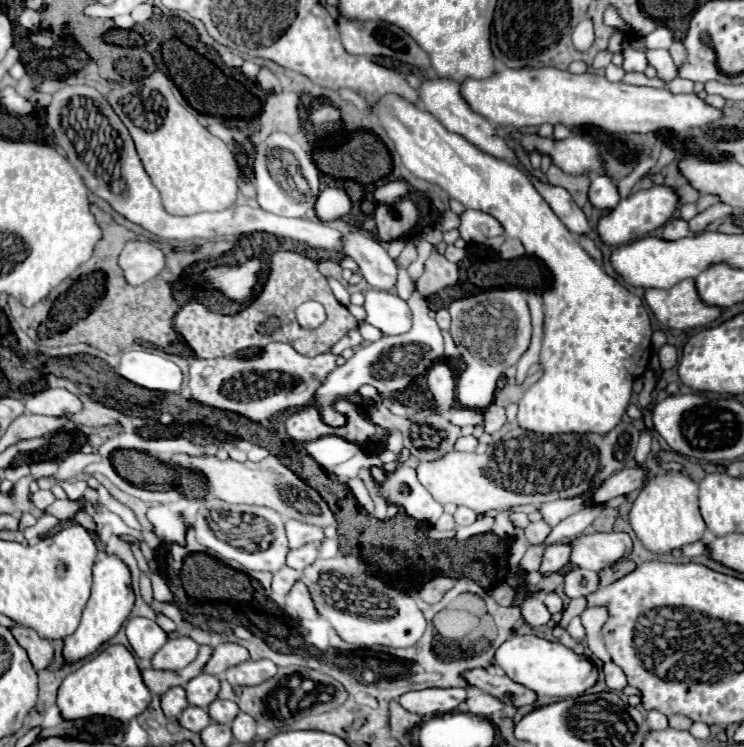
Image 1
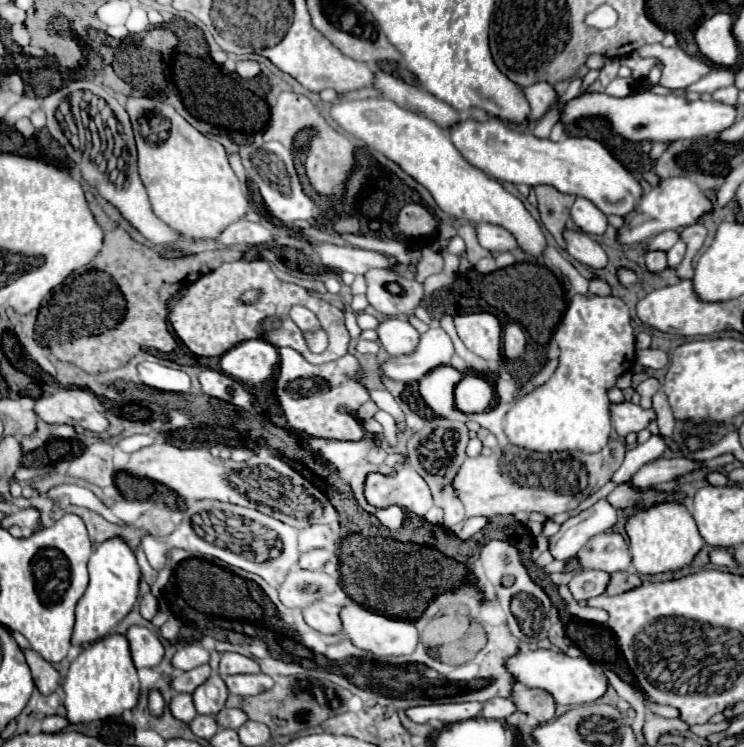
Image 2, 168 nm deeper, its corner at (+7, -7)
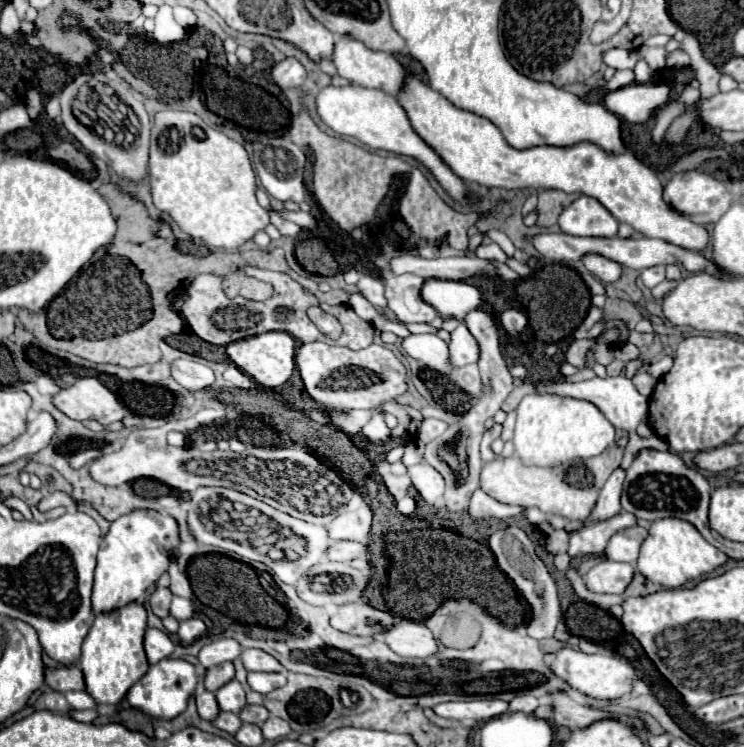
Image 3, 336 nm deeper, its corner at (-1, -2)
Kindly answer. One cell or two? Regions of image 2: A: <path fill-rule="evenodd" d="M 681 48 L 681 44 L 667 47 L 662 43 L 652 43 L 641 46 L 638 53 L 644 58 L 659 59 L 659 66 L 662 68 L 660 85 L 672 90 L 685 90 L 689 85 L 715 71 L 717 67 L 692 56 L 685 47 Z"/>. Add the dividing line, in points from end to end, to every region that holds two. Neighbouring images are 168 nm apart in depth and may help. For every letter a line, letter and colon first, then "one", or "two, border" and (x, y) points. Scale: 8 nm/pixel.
A: one

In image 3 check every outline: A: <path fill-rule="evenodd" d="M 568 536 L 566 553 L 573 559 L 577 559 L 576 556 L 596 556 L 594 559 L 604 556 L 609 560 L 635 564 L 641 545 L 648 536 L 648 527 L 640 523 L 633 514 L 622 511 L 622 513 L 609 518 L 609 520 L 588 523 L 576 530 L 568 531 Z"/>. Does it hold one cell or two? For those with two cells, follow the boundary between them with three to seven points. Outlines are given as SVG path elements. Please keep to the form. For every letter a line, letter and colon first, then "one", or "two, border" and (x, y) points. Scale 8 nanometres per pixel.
A: two, border (639, 523), (620, 529), (607, 542), (603, 555)

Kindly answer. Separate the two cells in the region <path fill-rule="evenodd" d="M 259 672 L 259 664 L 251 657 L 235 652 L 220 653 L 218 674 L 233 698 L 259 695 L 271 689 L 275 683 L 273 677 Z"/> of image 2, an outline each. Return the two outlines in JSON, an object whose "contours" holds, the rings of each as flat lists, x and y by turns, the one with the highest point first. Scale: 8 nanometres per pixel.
{"contours":[[[221,652,218,665,218,674,221,678,227,675,259,673,259,664,251,657,240,653]],[[265,673,227,675,223,678,223,682,233,698,234,695,235,698,259,695,266,689,271,689,275,683,273,677]]]}

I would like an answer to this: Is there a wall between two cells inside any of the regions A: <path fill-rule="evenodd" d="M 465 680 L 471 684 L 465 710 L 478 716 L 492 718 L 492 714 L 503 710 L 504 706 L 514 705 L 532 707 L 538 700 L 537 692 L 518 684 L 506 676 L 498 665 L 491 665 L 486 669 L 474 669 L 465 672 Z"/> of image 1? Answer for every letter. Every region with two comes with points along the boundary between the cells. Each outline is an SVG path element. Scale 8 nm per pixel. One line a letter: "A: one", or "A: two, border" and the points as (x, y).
A: two, border (471, 688), (487, 691), (506, 704)

